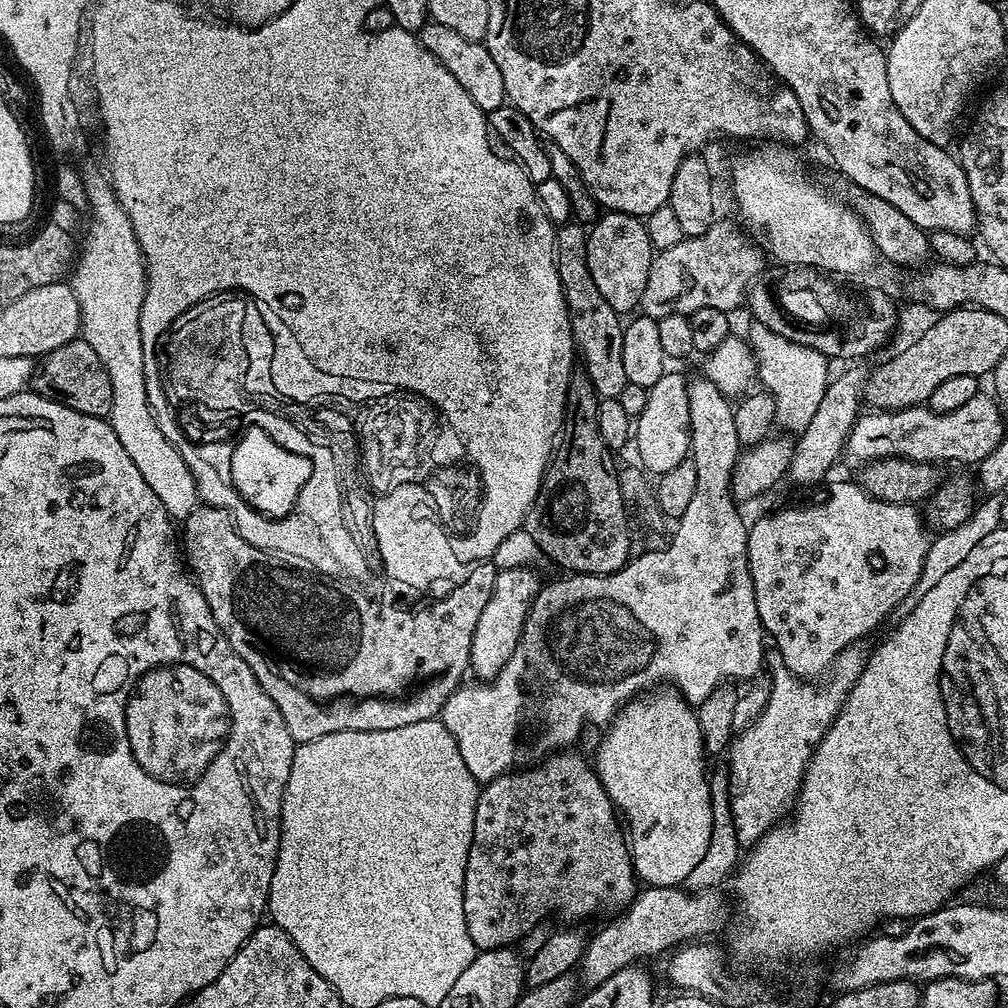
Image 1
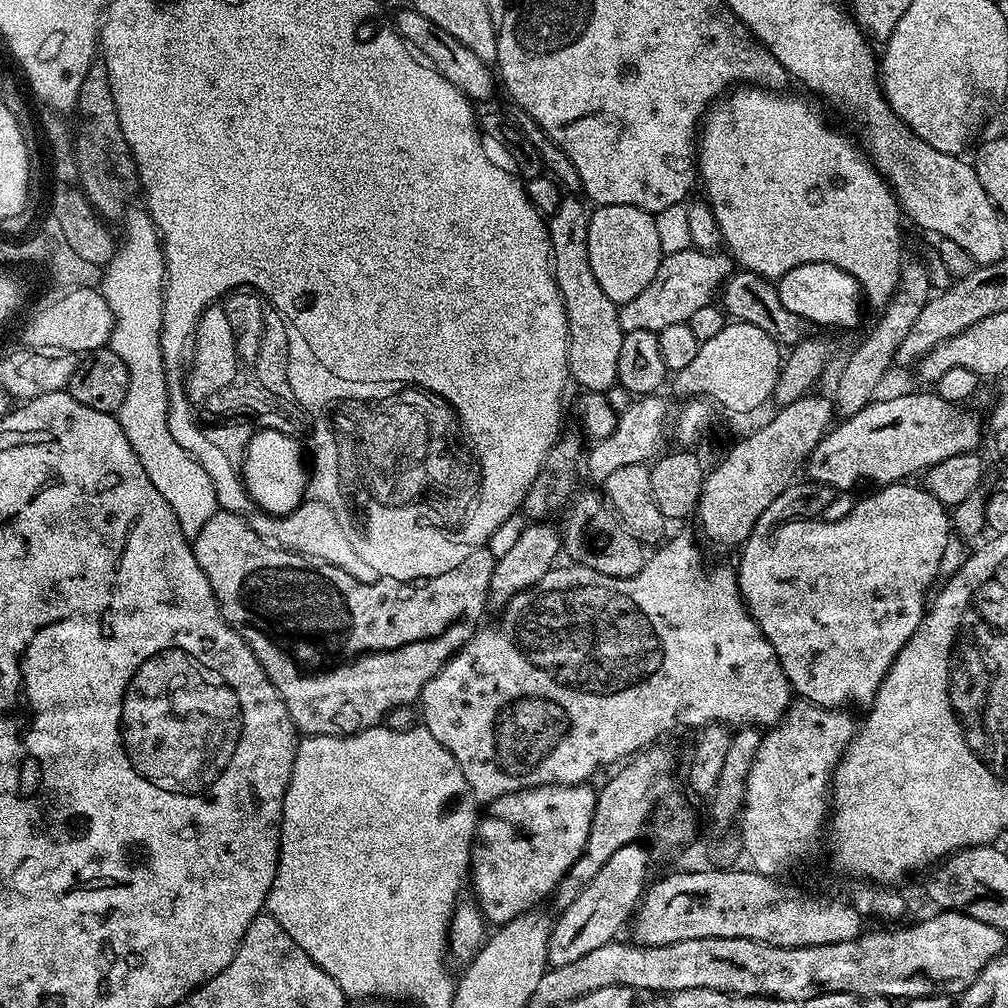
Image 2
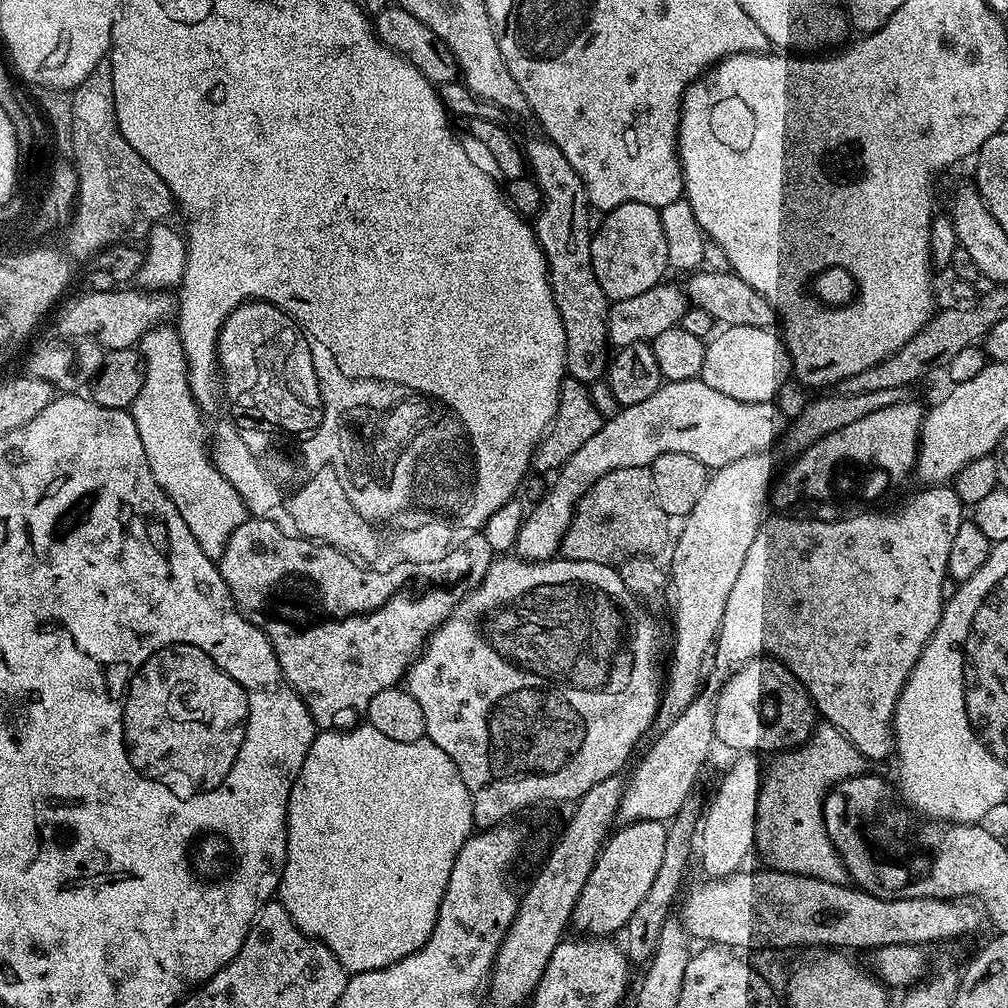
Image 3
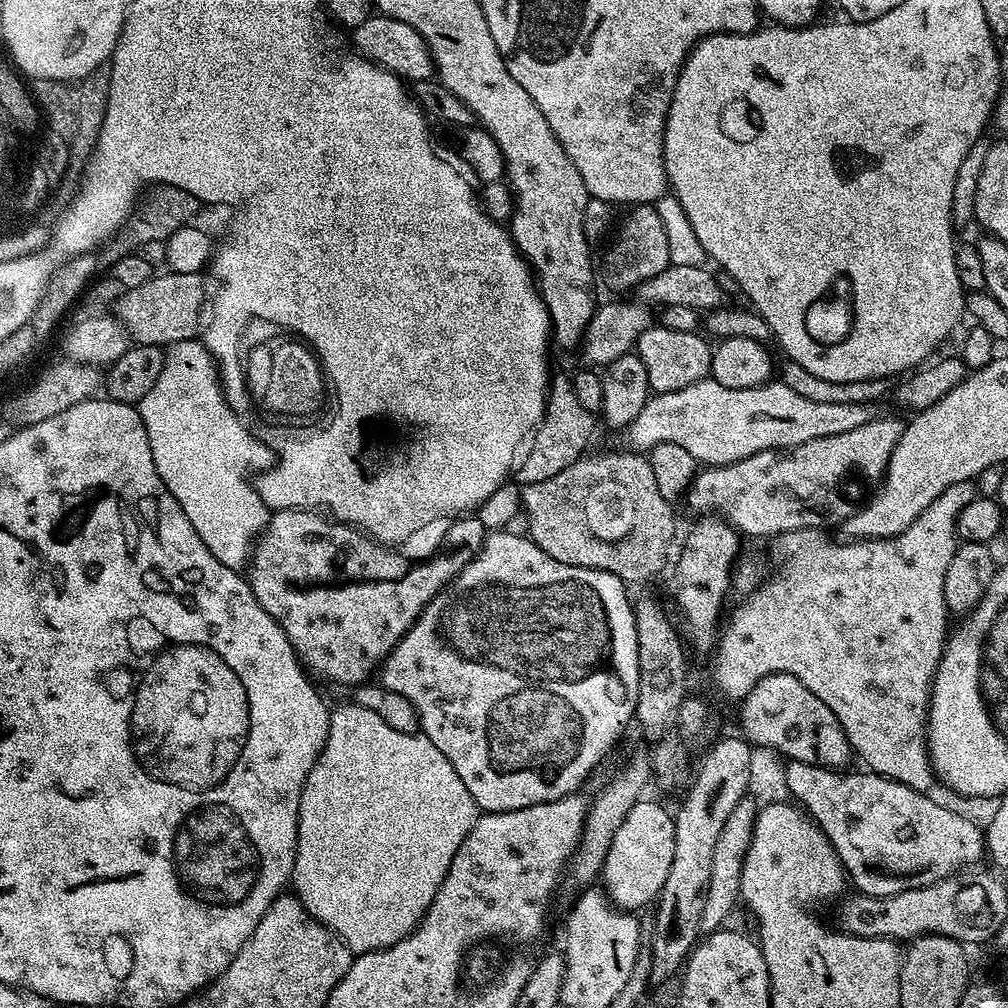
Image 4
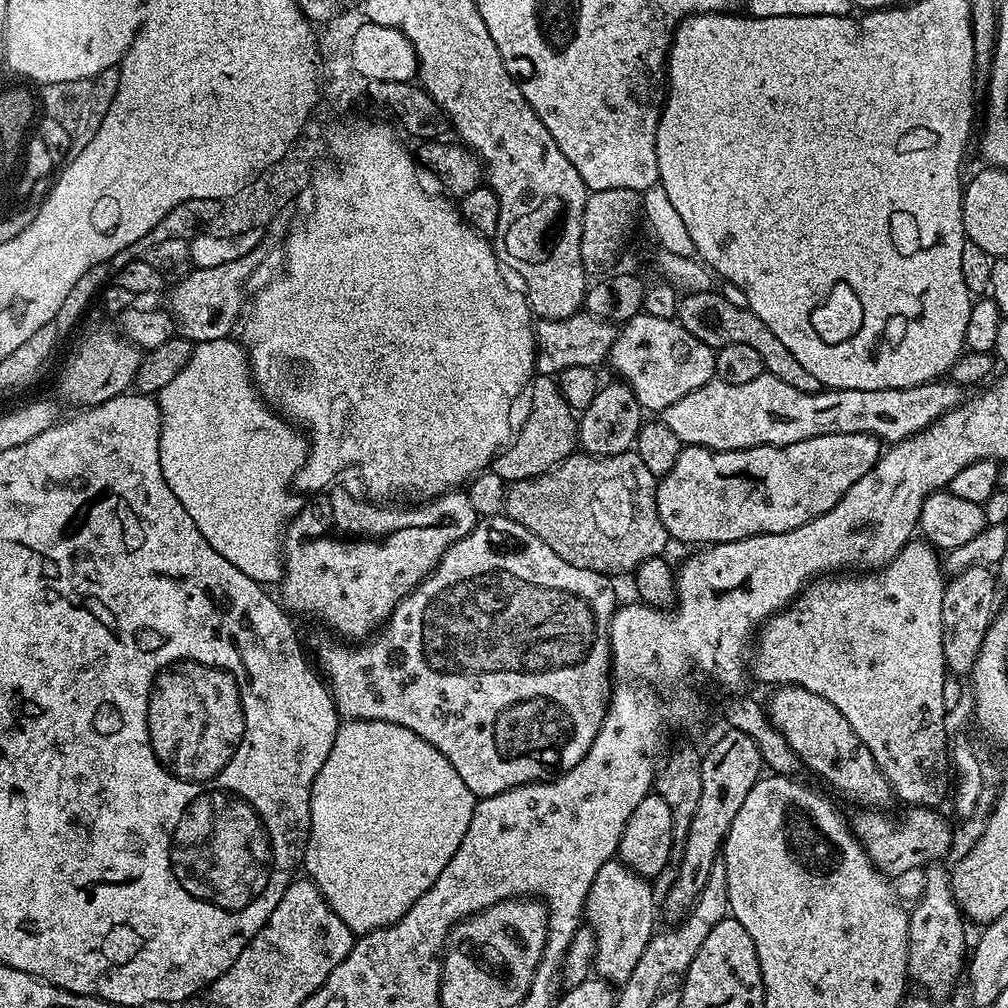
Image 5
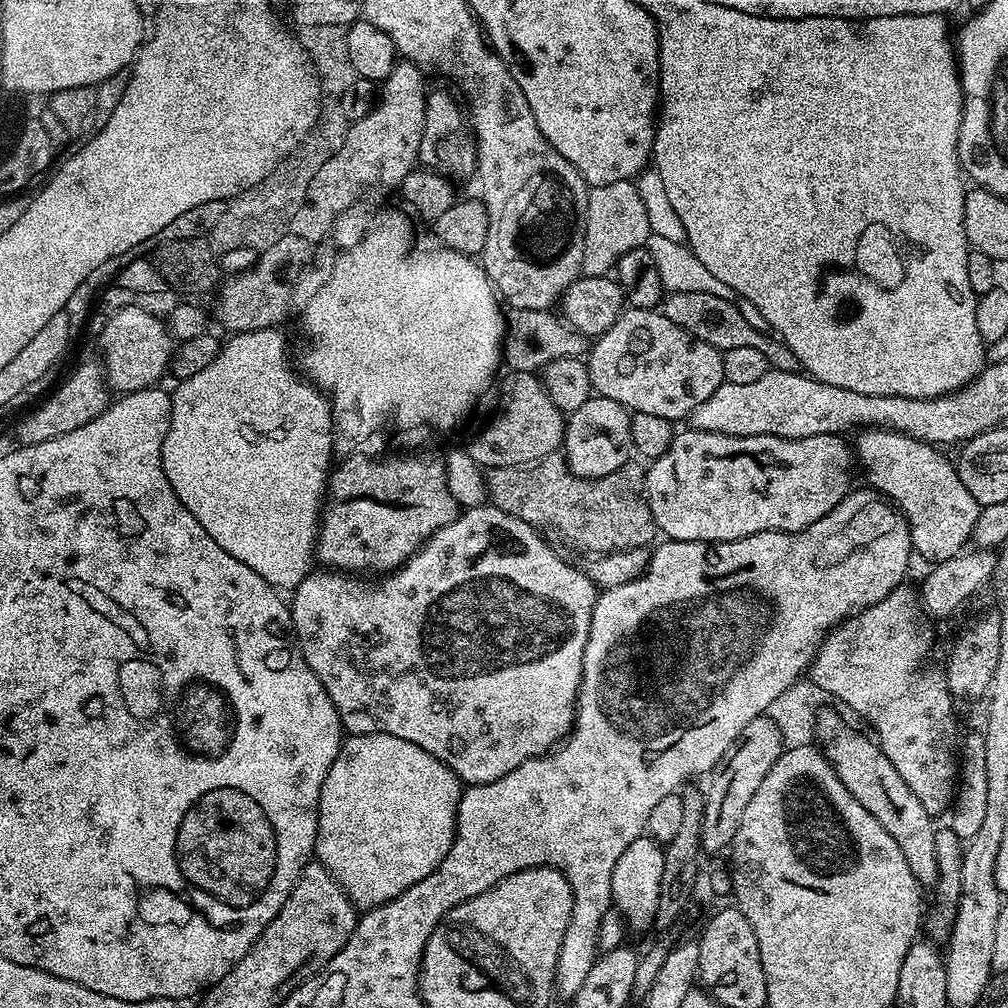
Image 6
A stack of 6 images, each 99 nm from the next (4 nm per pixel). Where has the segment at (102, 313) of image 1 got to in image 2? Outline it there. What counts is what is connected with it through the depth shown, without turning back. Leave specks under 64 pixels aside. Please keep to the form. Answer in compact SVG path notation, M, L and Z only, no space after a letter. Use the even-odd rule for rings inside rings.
M129 207L122 216L126 224L126 234L121 239L116 252L108 264L103 265L103 280L98 291L103 294L112 311L112 333L107 342L122 362L126 362L126 370L130 374L130 382L126 390L126 399L122 402L118 419L122 426L122 434L126 434L126 442L138 454L138 462L142 462L142 470L146 470L146 478L154 482L154 490L166 498L166 506L174 510L174 518L178 518L184 535L195 538L206 522L218 511L216 491L210 474L194 459L178 442L174 442L174 434L170 434L168 425L168 387L166 374L162 362L162 346L160 345L160 331L162 330L162 310L164 309L164 245L159 237L151 216L143 207Z

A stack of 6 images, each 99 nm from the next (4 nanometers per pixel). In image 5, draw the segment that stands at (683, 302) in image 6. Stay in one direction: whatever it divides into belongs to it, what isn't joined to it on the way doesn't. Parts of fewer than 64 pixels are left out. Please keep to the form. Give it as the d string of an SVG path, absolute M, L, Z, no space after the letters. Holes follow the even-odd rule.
M719 290L689 292L681 295L676 320L683 328L690 330L690 334L694 334L694 338L698 338L698 342L706 342L706 346L710 346L714 350L728 347L734 343L750 346L759 355L763 371L770 373L774 378L782 378L782 382L794 386L794 390L821 391L822 385L818 382L818 378L814 378L814 374L810 374L810 370L804 369L799 364L798 358L794 358L794 354L790 354L790 350L786 350L786 345L775 336L774 330L770 330L770 326L766 326L766 322L762 322L762 318L758 318L758 314L754 314L748 307L743 309L726 302Z

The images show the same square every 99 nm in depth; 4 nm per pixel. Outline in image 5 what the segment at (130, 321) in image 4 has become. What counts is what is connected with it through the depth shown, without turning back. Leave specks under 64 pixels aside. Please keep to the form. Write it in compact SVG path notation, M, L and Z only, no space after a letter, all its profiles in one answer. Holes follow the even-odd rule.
M262 250L243 255L216 267L191 269L192 273L181 275L172 288L172 308L170 315L176 321L176 332L183 339L196 344L206 341L227 339L244 308L246 302L246 284L254 277L254 269L262 260Z

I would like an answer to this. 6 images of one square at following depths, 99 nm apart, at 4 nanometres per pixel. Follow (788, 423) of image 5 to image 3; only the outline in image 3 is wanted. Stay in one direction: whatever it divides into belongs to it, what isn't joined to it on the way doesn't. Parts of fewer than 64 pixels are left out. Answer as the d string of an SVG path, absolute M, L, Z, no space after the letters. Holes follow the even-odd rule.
M702 379L683 380L682 382L674 382L669 380L661 383L658 390L654 390L654 394L650 394L650 398L646 398L646 402L638 402L634 406L629 408L621 407L618 414L614 414L614 418L604 421L603 426L598 430L598 434L593 434L590 439L583 444L579 450L574 450L574 454L570 454L570 458L560 469L555 473L552 485L548 488L548 493L537 502L536 505L531 505L530 511L525 515L522 526L518 530L518 538L516 539L516 546L514 549L515 555L521 560L527 560L529 562L543 562L551 560L561 551L561 544L565 534L567 534L568 527L571 526L572 516L576 512L576 506L580 499L590 490L592 486L603 475L610 473L612 470L625 469L627 467L649 467L654 462L654 458L658 458L658 454L690 454L690 458L698 458L698 462L702 462L709 470L715 470L722 466L730 466L730 462L738 462L738 458L744 458L746 454L754 454L755 452L767 452L773 446L772 443L779 441L783 437L786 431L786 419L780 413L780 408L776 402L768 403L764 402L742 402L735 398L730 398L727 394L722 394L721 391L714 390L713 388L706 386L706 382Z

